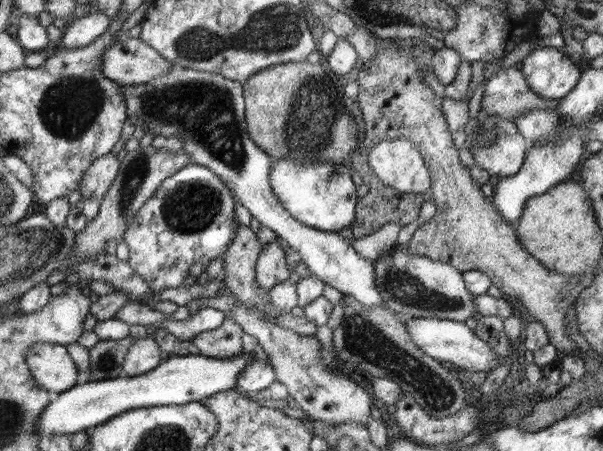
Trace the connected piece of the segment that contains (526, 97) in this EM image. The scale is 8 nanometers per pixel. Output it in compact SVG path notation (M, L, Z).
M518 66L499 70L485 82L485 92L481 100L481 111L487 114L513 119L530 110L549 108L556 110L559 100L549 100L529 89L525 76Z

